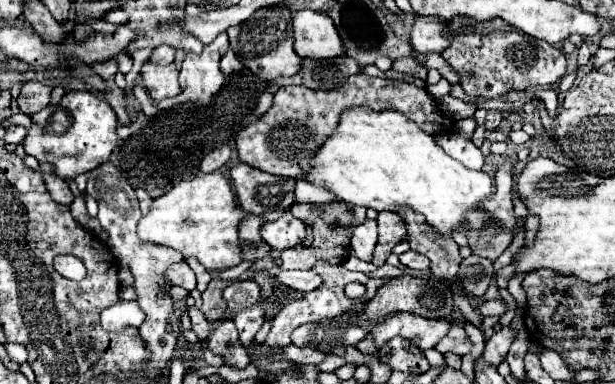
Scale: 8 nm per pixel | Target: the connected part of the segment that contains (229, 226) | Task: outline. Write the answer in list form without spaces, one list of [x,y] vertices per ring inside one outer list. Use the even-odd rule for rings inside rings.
[[[219,171],[207,173],[207,175],[201,173],[191,181],[177,183],[165,195],[153,199],[149,213],[143,215],[139,225],[137,225],[137,233],[143,241],[173,247],[183,257],[197,257],[199,263],[207,271],[223,271],[223,269],[229,269],[229,267],[235,267],[235,265],[241,263],[241,247],[239,247],[237,229],[239,229],[239,223],[241,223],[243,217],[245,217],[245,211],[239,209],[239,205],[235,201],[235,195],[229,187],[229,181]]]

